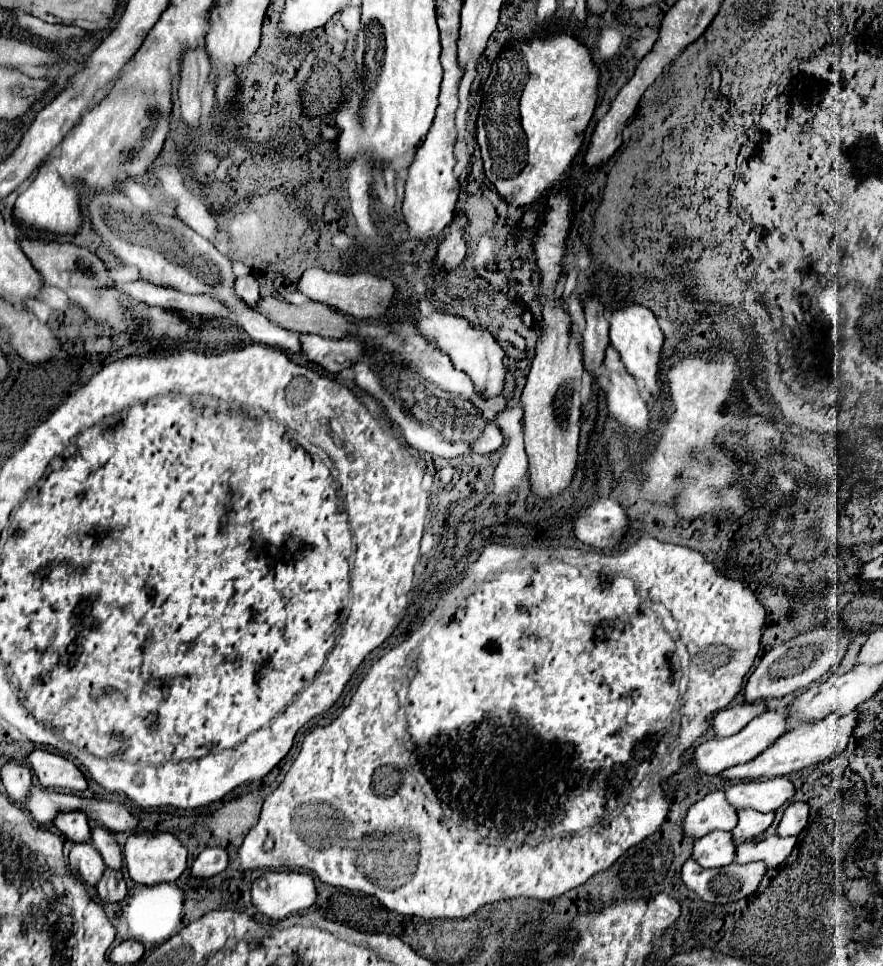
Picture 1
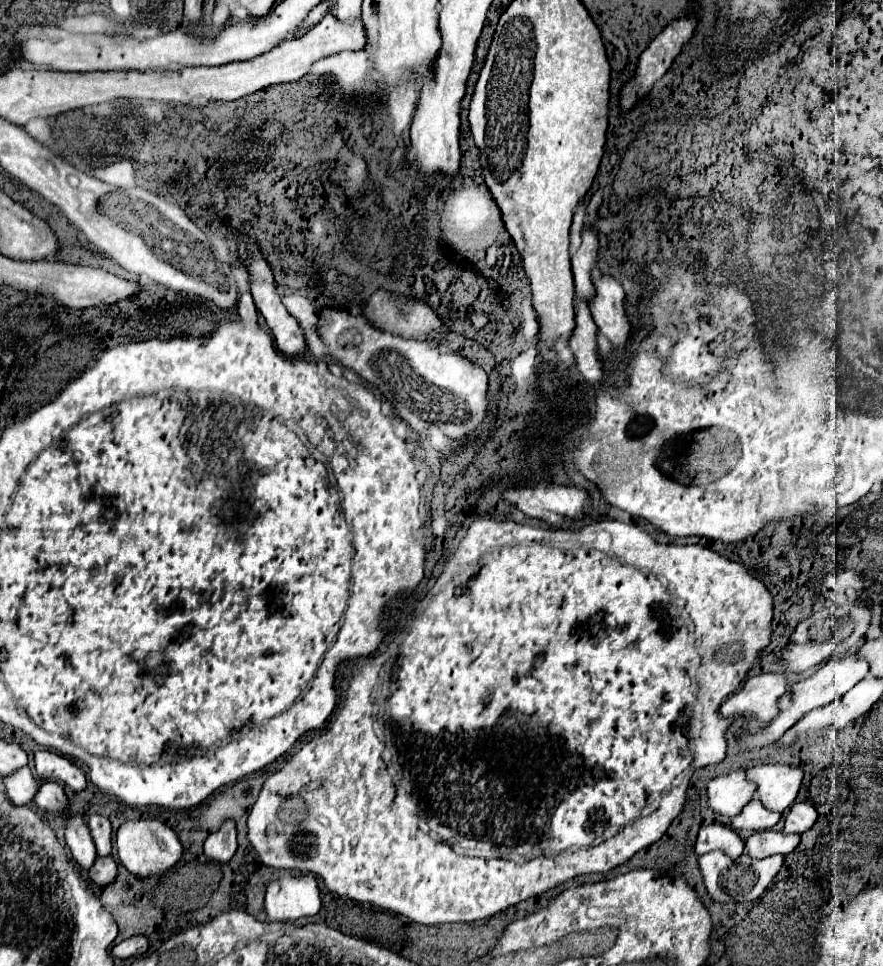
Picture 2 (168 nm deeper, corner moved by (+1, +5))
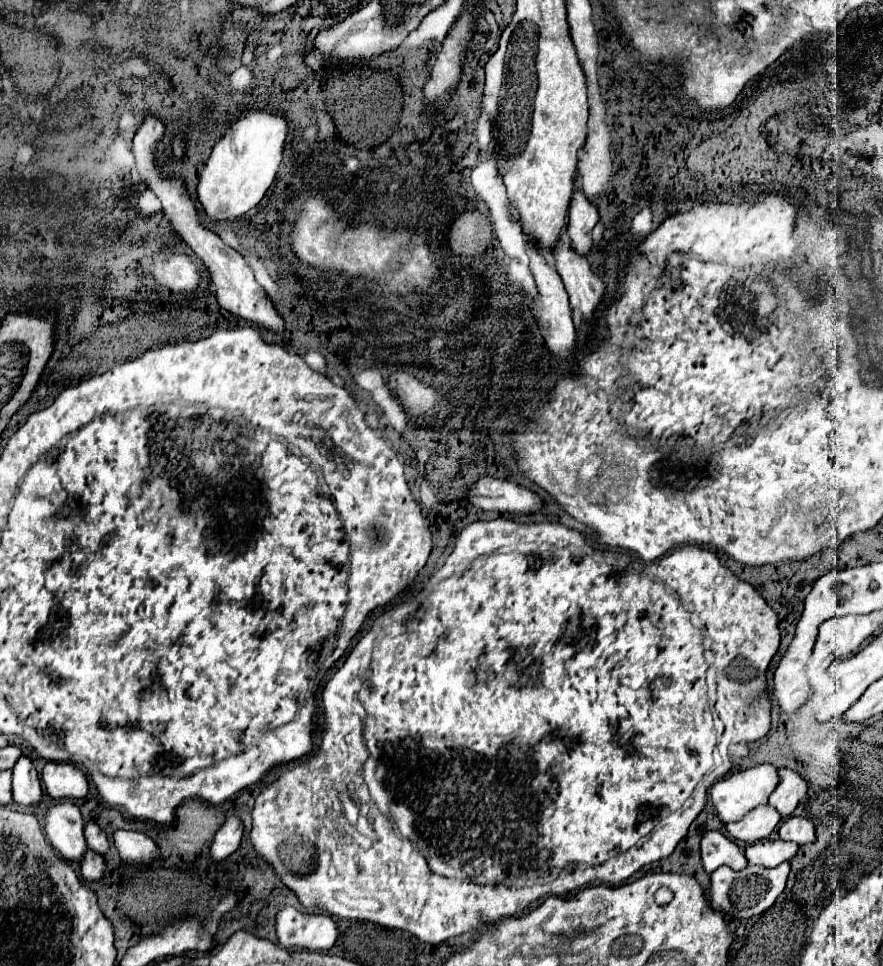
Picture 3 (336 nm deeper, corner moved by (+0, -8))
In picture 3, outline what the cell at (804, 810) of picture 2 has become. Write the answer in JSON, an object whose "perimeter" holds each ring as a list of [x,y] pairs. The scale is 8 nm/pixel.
{"perimeter":[[[791,816],[791,818],[781,822],[779,838],[781,840],[791,840],[791,842],[803,846],[807,842],[815,842],[815,826],[809,818]]]}

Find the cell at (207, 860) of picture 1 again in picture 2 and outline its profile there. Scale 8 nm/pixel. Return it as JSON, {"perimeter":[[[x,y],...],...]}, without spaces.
{"perimeter":[[[226,821],[220,831],[212,833],[204,843],[204,855],[218,863],[228,863],[236,853],[236,827],[232,821]]]}

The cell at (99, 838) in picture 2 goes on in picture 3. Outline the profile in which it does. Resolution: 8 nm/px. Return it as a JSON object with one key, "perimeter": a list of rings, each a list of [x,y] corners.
{"perimeter":[[[87,822],[85,824],[85,842],[91,850],[95,850],[97,854],[105,854],[109,850],[109,840],[107,834],[95,824],[95,822]]]}

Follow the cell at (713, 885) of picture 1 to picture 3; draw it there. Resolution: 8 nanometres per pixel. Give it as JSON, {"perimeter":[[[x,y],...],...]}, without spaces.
{"perimeter":[[[789,862],[779,864],[777,868],[763,868],[763,866],[747,866],[741,872],[735,872],[727,866],[717,868],[711,874],[711,906],[725,914],[751,918],[763,914],[773,906],[777,896],[785,890],[785,882],[789,876]]]}

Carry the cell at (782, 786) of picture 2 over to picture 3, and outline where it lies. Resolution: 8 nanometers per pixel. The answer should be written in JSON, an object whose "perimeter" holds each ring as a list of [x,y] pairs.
{"perimeter":[[[781,768],[779,776],[781,776],[781,782],[769,796],[769,804],[777,808],[777,812],[785,820],[797,808],[799,800],[807,796],[807,782],[791,768]]]}

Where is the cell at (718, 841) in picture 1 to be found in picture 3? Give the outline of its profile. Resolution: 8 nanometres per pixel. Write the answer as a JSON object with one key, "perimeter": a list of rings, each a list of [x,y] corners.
{"perimeter":[[[707,832],[703,836],[701,860],[707,874],[713,874],[719,866],[729,866],[733,870],[743,870],[747,866],[747,858],[739,850],[739,846],[721,832]]]}

